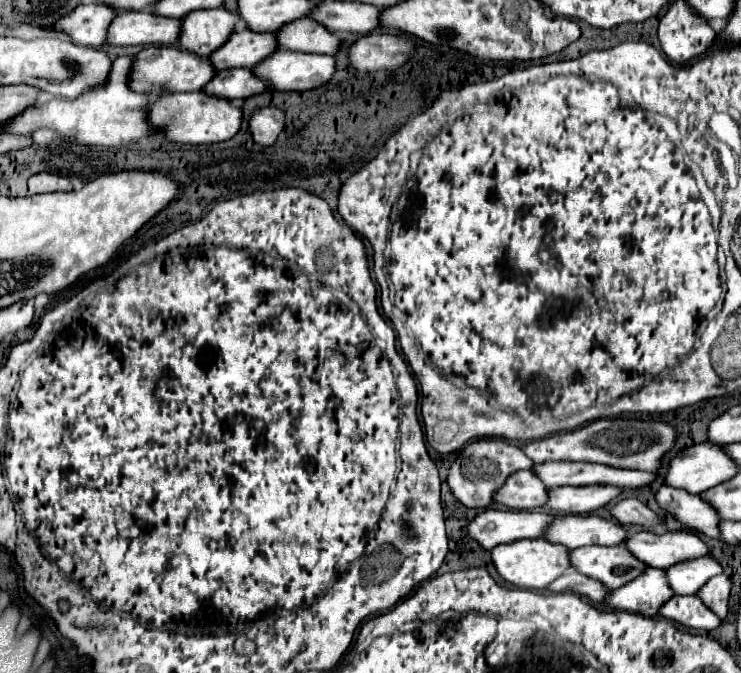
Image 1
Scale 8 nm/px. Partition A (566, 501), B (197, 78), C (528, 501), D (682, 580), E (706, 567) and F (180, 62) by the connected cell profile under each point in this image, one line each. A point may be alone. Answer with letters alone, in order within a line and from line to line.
A
B F
C
D E

